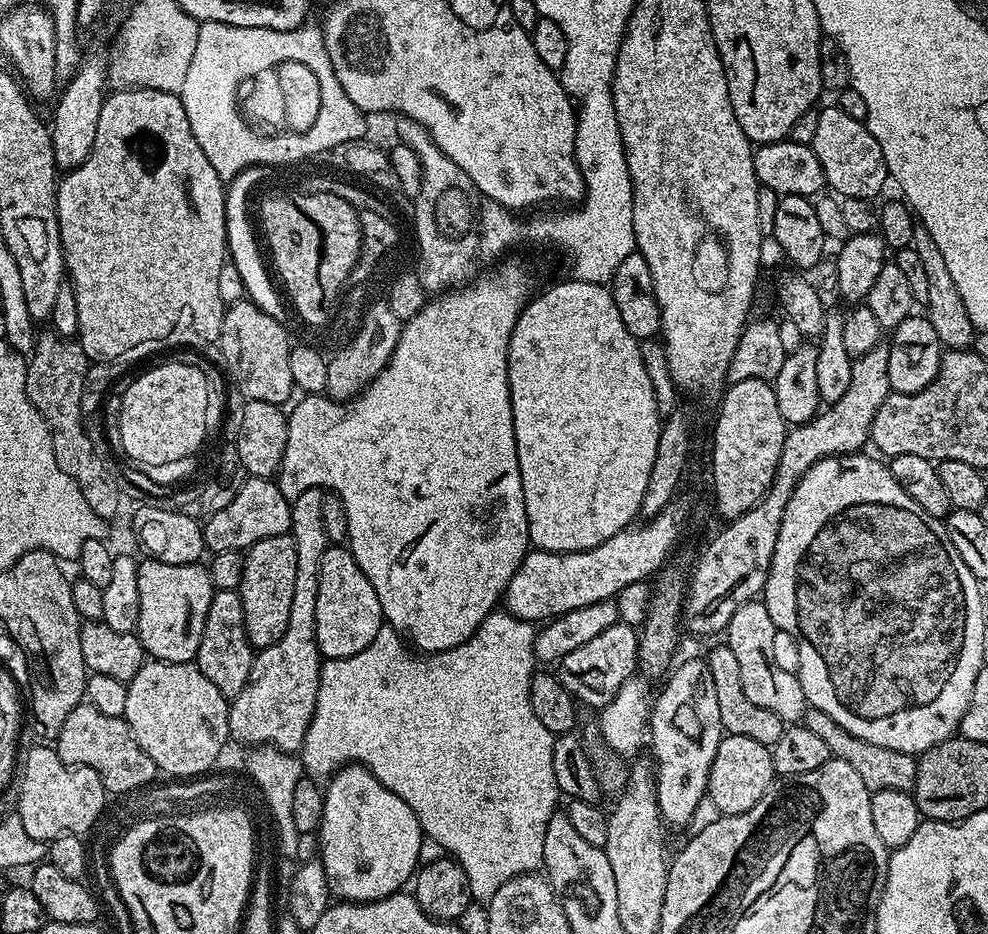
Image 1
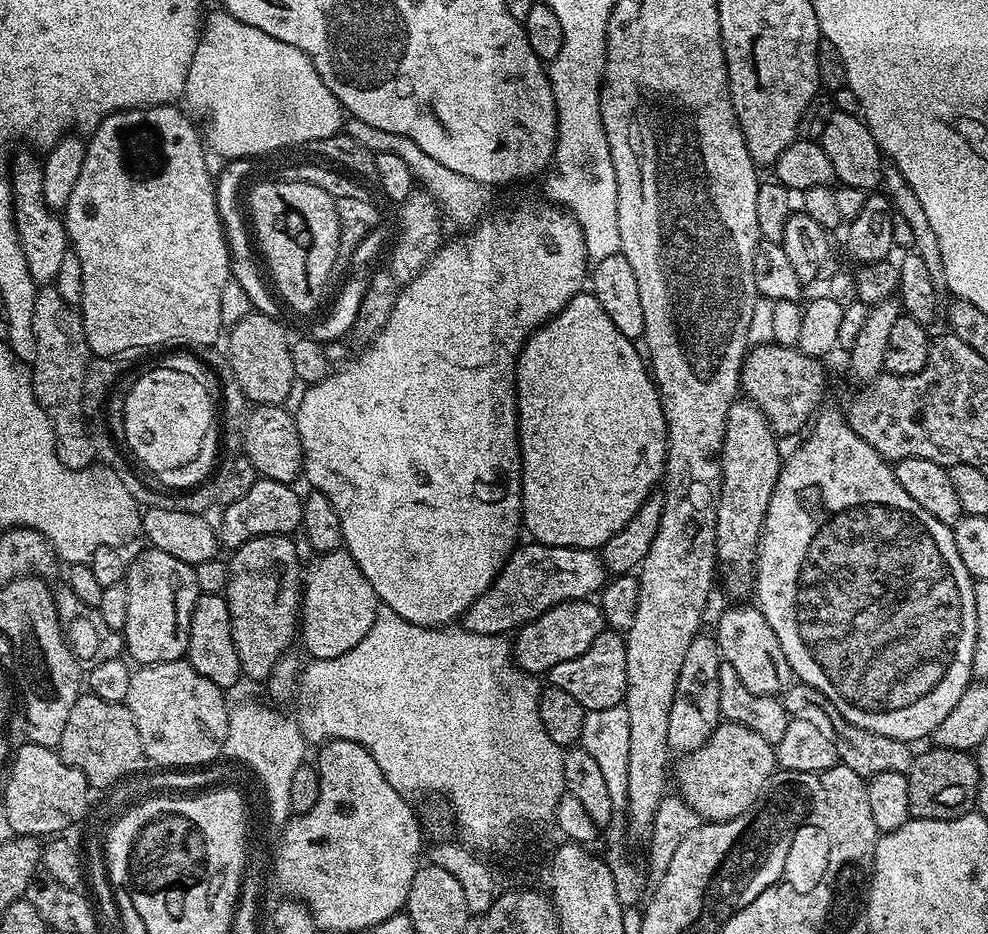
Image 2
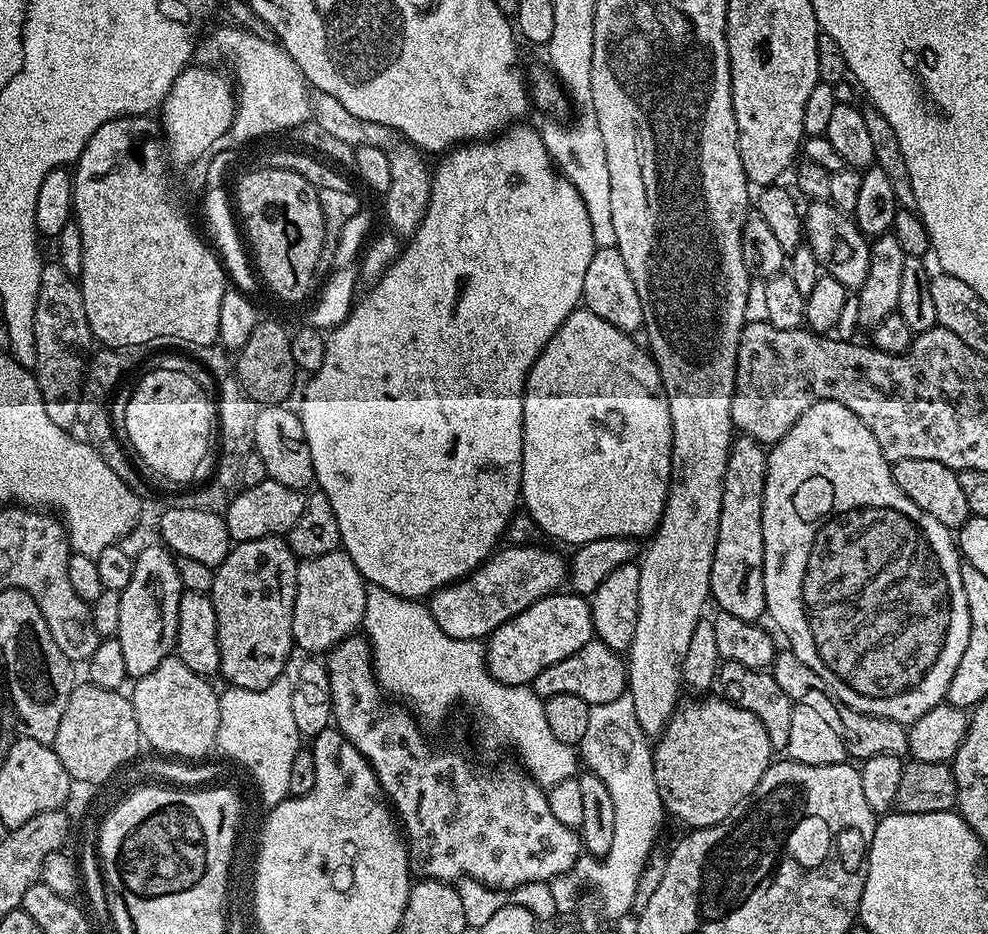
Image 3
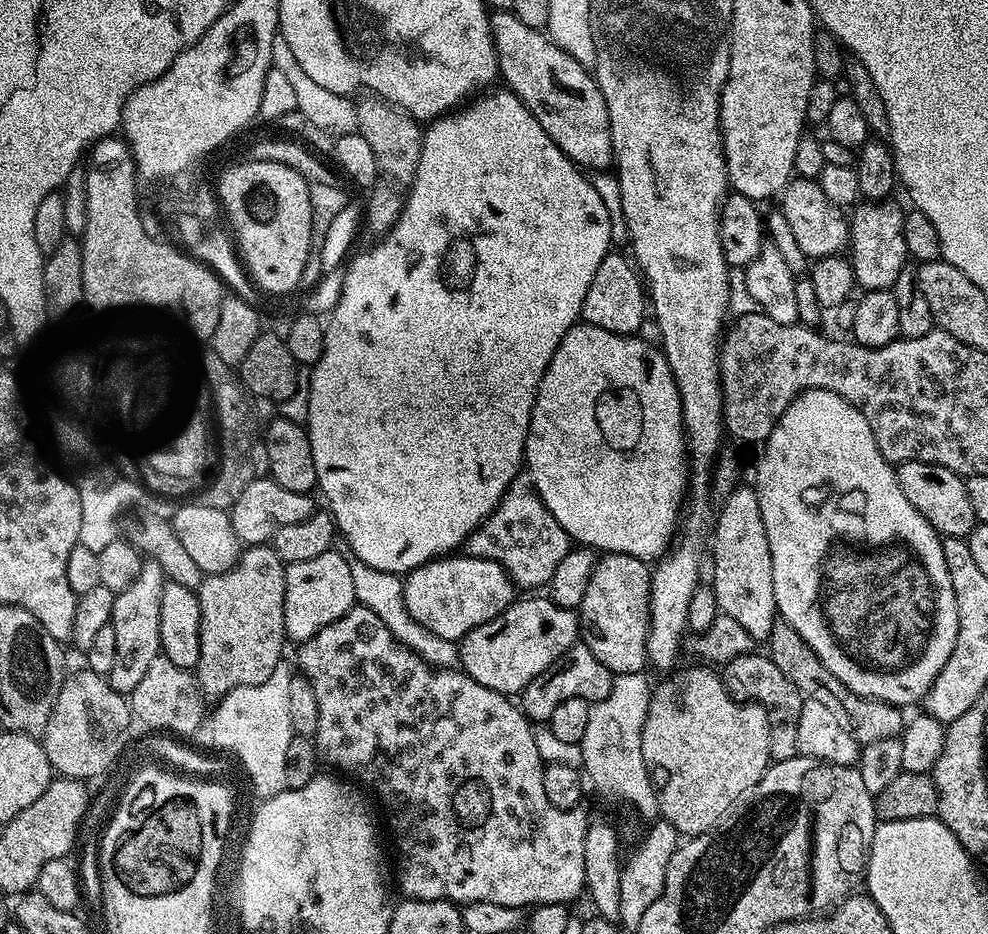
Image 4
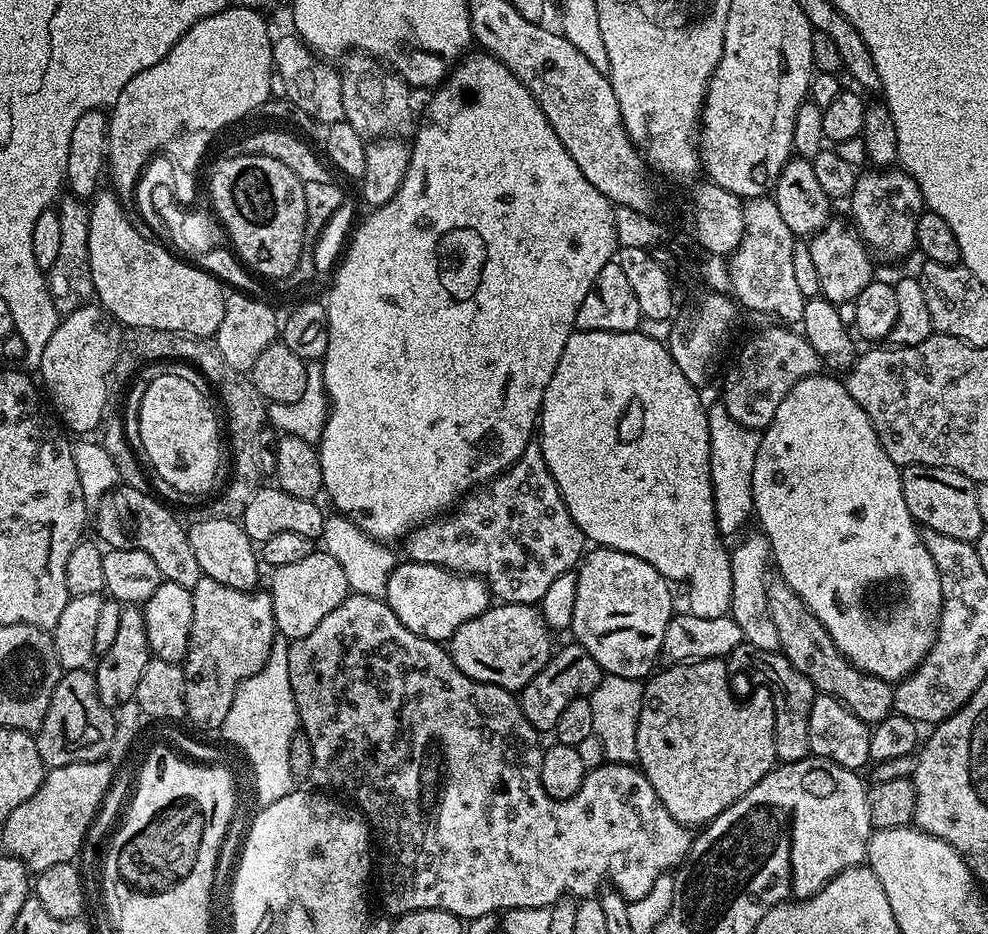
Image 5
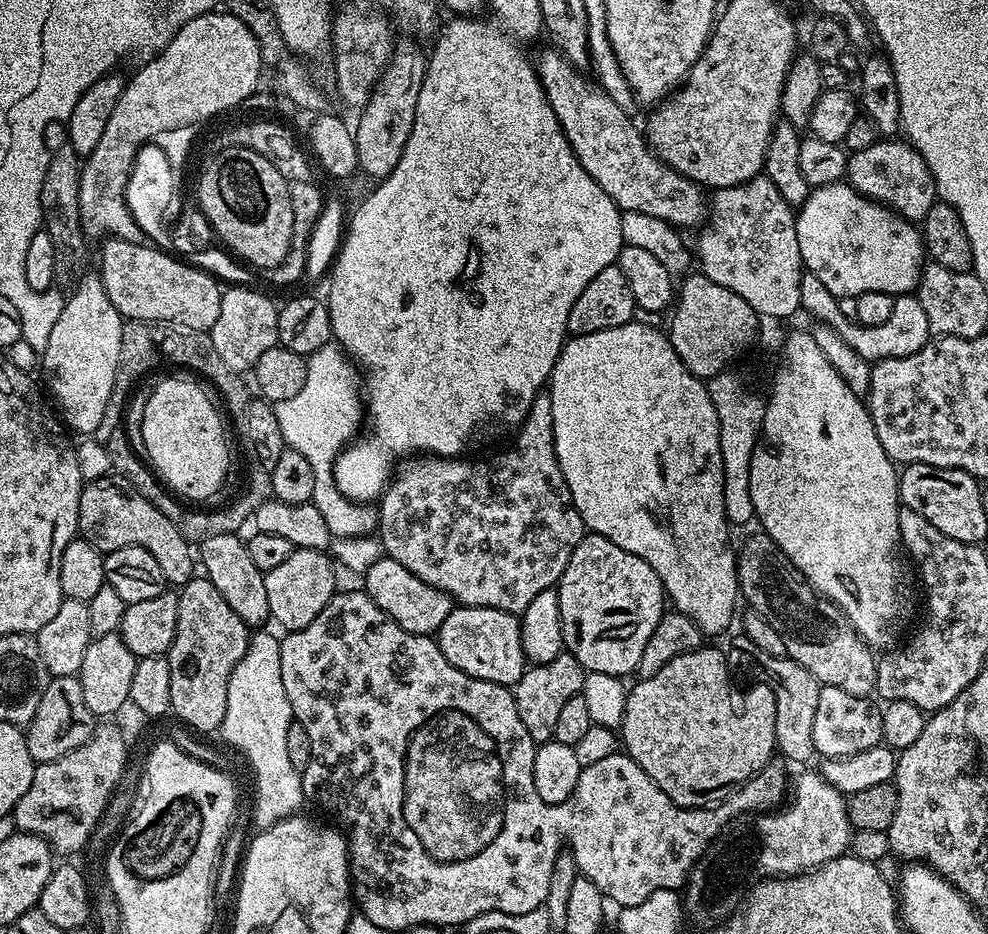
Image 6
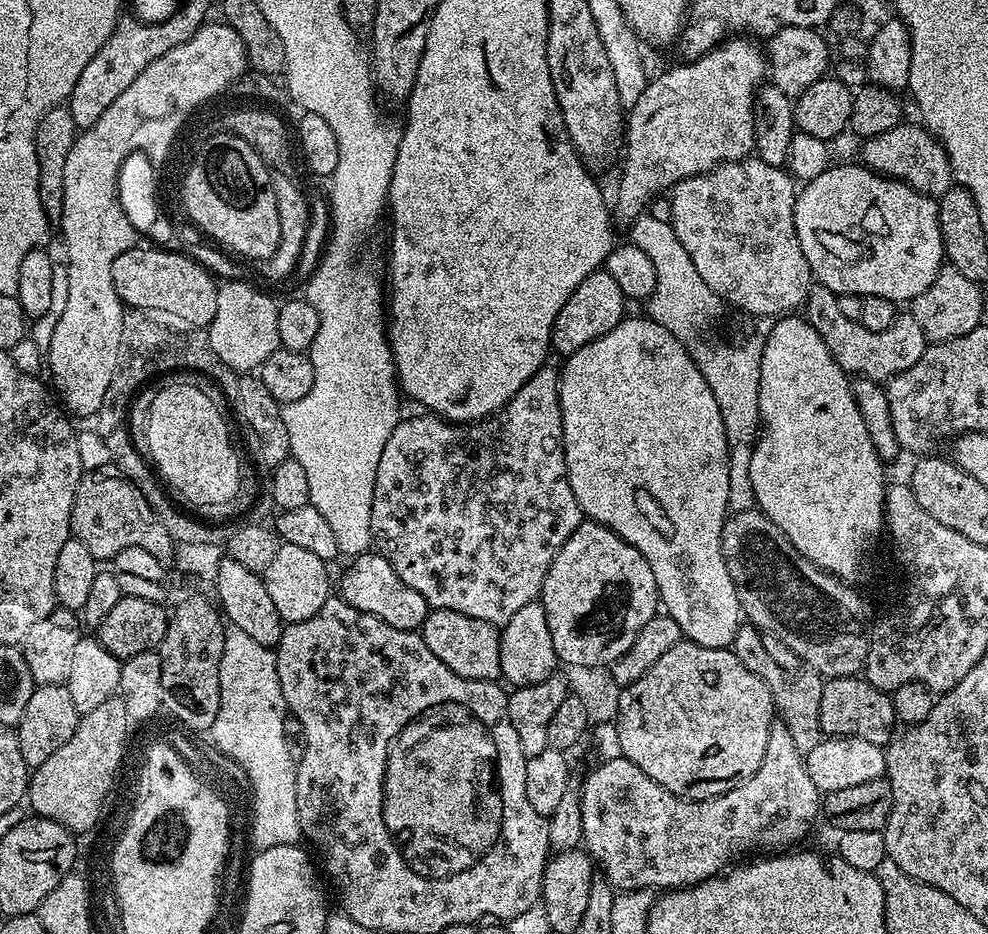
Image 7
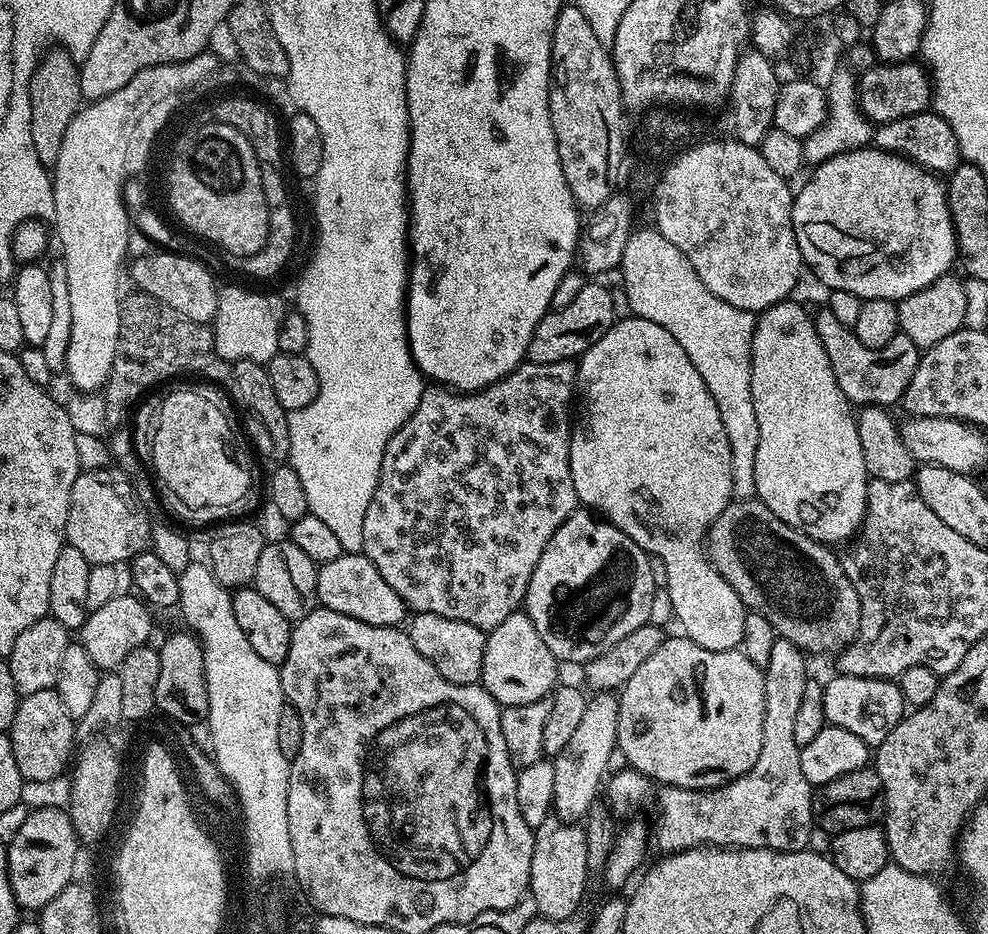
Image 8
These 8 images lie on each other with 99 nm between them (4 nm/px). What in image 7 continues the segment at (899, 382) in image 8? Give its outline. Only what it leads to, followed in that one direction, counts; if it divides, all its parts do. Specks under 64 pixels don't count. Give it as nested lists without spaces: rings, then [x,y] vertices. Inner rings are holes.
[[[813,283],[809,288],[808,298],[802,305],[802,315],[810,326],[814,326],[814,330],[818,330],[818,338],[822,338],[822,342],[826,342],[826,350],[830,350],[830,354],[836,359],[841,370],[852,378],[887,382],[902,370],[914,366],[914,362],[918,362],[918,358],[922,358],[922,354],[928,349],[930,343],[922,334],[922,326],[918,326],[918,322],[914,322],[911,311],[901,311],[896,320],[890,322],[890,326],[886,326],[886,330],[866,330],[866,326],[862,326],[858,320],[846,318],[846,314],[842,314],[842,310],[838,310],[837,293],[818,283]]]

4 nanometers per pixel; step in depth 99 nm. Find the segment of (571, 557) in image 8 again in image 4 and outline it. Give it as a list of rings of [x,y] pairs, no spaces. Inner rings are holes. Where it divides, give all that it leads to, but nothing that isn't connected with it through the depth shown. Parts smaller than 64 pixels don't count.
[[[609,552],[597,559],[594,574],[578,609],[582,642],[614,674],[645,671],[648,664],[650,594],[652,573],[649,565],[630,554]]]

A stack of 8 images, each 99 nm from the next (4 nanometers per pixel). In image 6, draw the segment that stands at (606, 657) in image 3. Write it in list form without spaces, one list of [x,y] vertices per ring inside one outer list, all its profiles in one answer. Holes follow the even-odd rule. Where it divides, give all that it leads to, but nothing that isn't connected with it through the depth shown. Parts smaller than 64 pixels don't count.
[[[561,650],[550,662],[532,664],[522,674],[522,678],[514,686],[518,718],[522,718],[522,726],[526,726],[526,734],[539,746],[552,739],[554,726],[558,723],[558,713],[562,706],[570,702],[570,698],[581,695],[586,673],[584,668],[566,650]]]

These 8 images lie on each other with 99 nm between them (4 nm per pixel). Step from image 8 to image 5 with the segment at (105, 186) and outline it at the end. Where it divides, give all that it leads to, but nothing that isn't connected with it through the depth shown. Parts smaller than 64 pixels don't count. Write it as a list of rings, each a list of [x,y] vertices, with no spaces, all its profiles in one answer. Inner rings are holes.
[[[226,6],[212,16],[204,16],[200,20],[196,20],[194,26],[190,26],[190,30],[186,30],[186,34],[182,34],[182,38],[178,38],[178,42],[174,42],[174,46],[166,54],[166,58],[162,58],[162,62],[154,62],[154,66],[150,66],[150,70],[142,70],[142,74],[134,74],[134,78],[130,78],[130,82],[126,82],[126,90],[122,90],[122,94],[118,94],[118,98],[112,104],[110,115],[108,116],[106,176],[107,179],[112,179],[112,184],[110,184],[111,191],[121,198],[131,197],[135,193],[141,173],[147,167],[149,161],[161,151],[160,140],[164,140],[164,136],[168,136],[168,132],[172,132],[172,128],[180,128],[180,124],[192,124],[192,128],[214,128],[220,132],[226,129],[227,124],[238,123],[243,116],[250,115],[252,111],[260,110],[269,101],[273,95],[272,82],[274,84],[272,62],[274,36],[268,33],[268,24],[264,19],[266,19],[266,16],[263,12],[255,12],[249,8],[235,6]],[[89,302],[78,310],[67,313],[54,334],[50,334],[50,342],[39,349],[39,383],[50,404],[52,399],[51,407],[54,412],[56,407],[55,415],[69,433],[92,434],[94,426],[98,426],[107,398],[107,380],[114,370],[115,359],[118,358],[121,333],[121,325],[103,308]]]

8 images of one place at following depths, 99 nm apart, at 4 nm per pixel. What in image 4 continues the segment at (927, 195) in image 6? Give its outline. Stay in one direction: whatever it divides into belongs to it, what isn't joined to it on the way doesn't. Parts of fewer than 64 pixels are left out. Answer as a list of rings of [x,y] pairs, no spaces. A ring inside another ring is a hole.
[[[864,202],[850,216],[852,279],[855,287],[864,292],[891,289],[895,285],[898,274],[910,260],[904,237],[906,212],[905,209],[902,210],[898,205],[892,203]]]

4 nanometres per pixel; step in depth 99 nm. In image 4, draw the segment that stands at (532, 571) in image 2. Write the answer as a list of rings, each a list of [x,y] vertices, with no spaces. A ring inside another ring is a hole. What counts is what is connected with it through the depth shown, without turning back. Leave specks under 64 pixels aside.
[[[449,554],[441,559],[432,560],[407,573],[402,580],[404,586],[404,601],[406,610],[418,626],[426,626],[430,634],[438,634],[438,638],[459,642],[470,630],[482,626],[482,622],[490,622],[498,618],[517,599],[518,589],[506,570],[498,562],[486,558],[474,558],[467,554]]]

